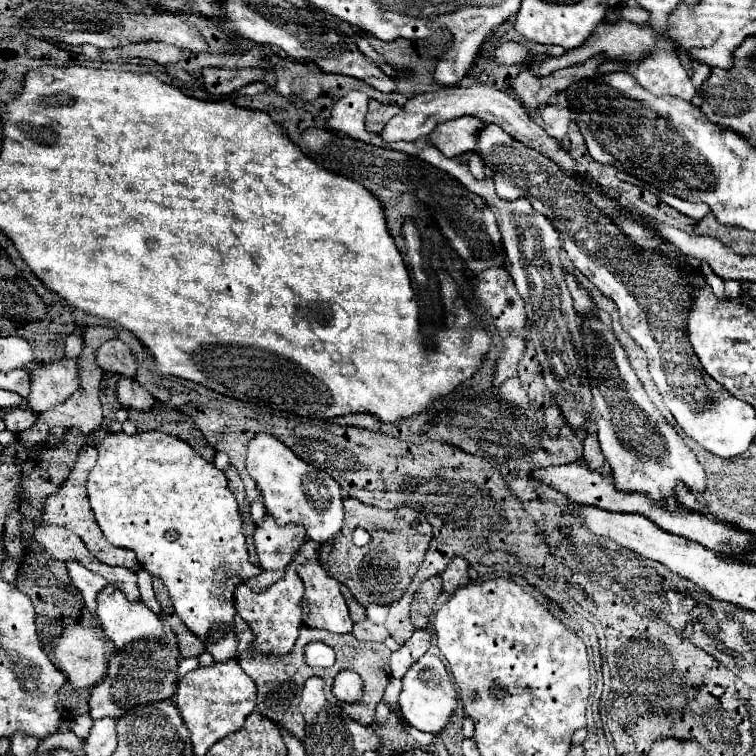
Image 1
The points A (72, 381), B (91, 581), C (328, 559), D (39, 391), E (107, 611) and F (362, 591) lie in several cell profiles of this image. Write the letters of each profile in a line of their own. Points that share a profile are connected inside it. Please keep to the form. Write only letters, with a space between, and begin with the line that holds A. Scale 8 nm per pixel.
A D
B
C F
E

